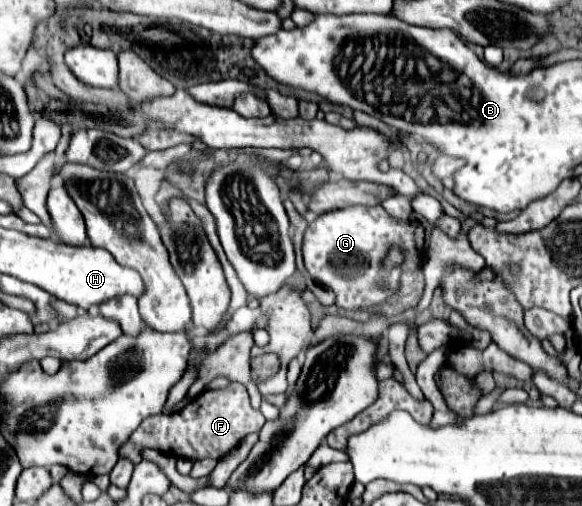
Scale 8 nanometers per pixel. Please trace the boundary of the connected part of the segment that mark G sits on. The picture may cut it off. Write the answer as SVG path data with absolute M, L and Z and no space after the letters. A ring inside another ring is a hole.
M381 205L377 207L345 207L319 215L309 223L303 237L303 259L309 275L335 293L335 305L341 309L359 309L379 305L389 299L399 287L399 275L403 271L415 271L421 263L419 249L413 241L413 225L393 221ZM391 247L403 251L403 263L391 269L385 267L385 259Z

